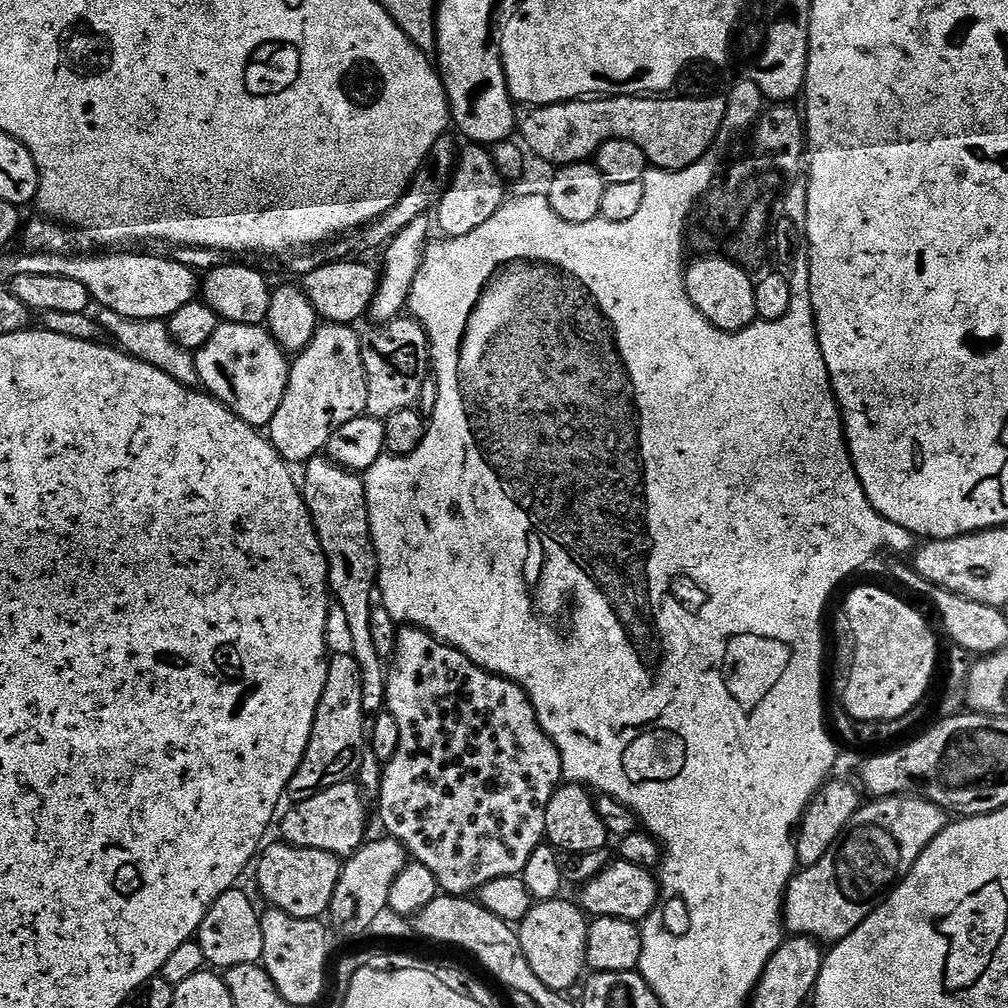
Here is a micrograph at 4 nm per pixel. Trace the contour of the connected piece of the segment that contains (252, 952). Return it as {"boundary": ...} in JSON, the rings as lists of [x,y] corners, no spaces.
{"boundary":[[[235,887],[231,888],[229,892],[223,892],[214,902],[214,906],[210,906],[206,918],[200,923],[198,942],[202,946],[202,954],[205,961],[216,970],[260,964],[264,958],[262,926],[260,925],[261,913],[256,912],[251,898],[240,891],[239,887]]]}

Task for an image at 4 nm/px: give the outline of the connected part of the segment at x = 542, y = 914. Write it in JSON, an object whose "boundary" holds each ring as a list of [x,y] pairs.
{"boundary":[[[557,898],[533,903],[532,908],[526,914],[526,918],[520,921],[518,931],[522,942],[522,954],[526,954],[526,962],[530,962],[534,974],[538,974],[538,979],[544,985],[550,986],[550,990],[567,993],[568,988],[574,987],[576,983],[577,987],[581,983],[586,972],[588,962],[586,958],[586,938],[588,937],[590,920],[579,903],[572,901],[571,904],[570,901],[564,899]]]}

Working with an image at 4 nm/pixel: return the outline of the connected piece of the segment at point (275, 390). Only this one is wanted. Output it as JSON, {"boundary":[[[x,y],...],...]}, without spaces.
{"boundary":[[[221,322],[214,330],[214,338],[198,349],[195,358],[203,391],[225,404],[251,428],[267,429],[274,414],[278,414],[278,406],[282,406],[290,367],[289,357],[274,342],[267,327]]]}

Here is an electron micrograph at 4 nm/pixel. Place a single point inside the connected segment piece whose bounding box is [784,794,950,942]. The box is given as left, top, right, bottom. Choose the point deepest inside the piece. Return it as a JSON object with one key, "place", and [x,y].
{"place":[827,901]}

